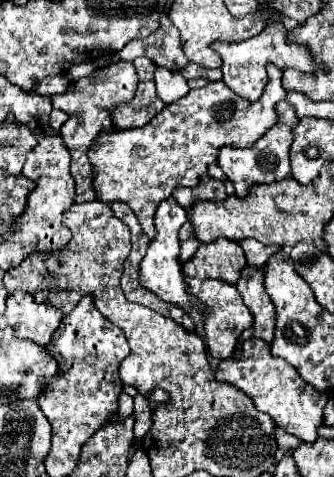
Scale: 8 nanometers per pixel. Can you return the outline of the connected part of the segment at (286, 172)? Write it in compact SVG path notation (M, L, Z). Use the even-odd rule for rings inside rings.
M289 101L277 103L277 113L279 121L275 127L271 127L259 141L255 141L247 149L235 149L235 147L223 147L219 153L217 165L223 169L223 173L229 177L229 181L235 187L237 197L247 197L249 189L253 185L261 183L275 183L291 175L291 165L289 165L289 147L293 143L293 129L299 123L299 117Z

